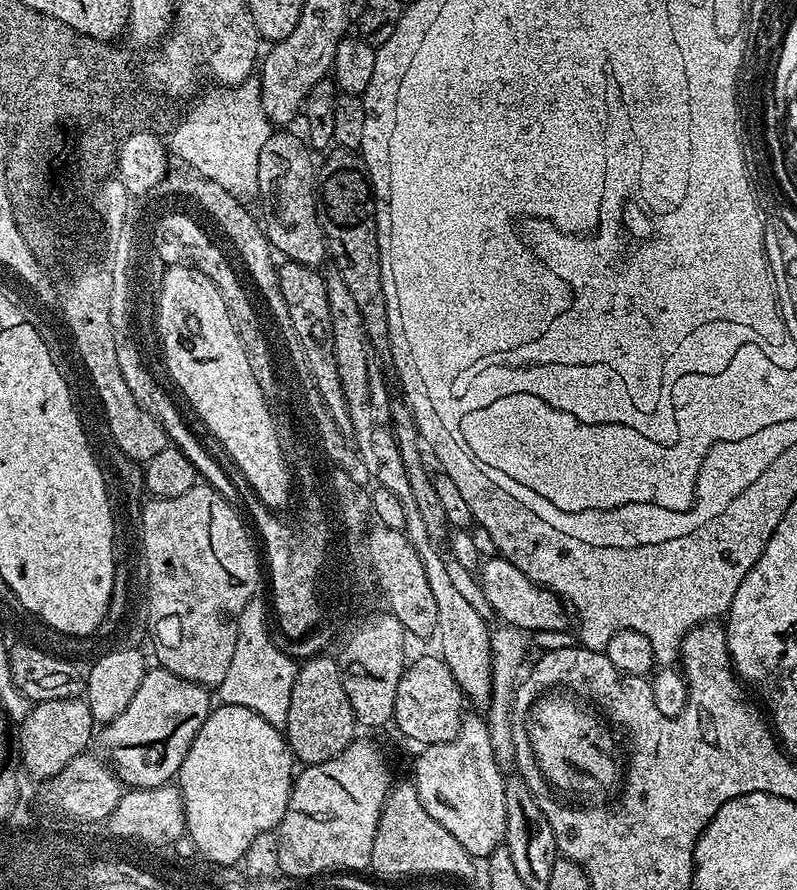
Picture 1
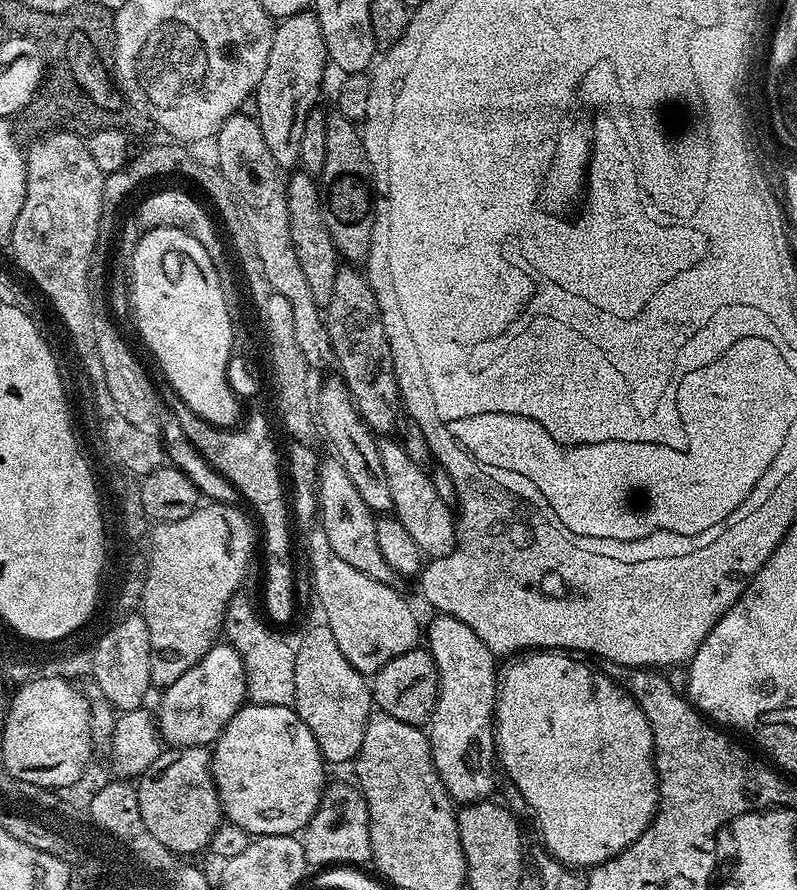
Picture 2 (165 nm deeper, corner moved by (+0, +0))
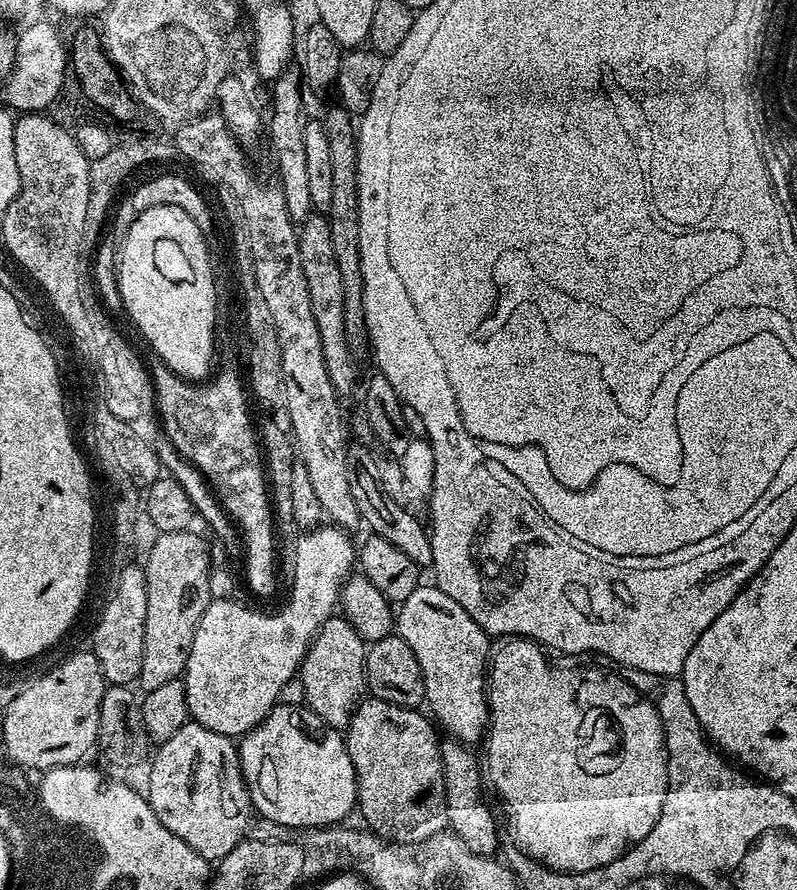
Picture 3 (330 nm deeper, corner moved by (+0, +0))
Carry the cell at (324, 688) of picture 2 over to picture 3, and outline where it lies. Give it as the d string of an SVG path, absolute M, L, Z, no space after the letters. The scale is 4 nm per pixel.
M333 614L316 631L316 637L308 645L308 652L300 664L298 679L305 687L304 704L329 728L347 729L365 691L364 654L366 642L354 630L354 626L342 614Z

